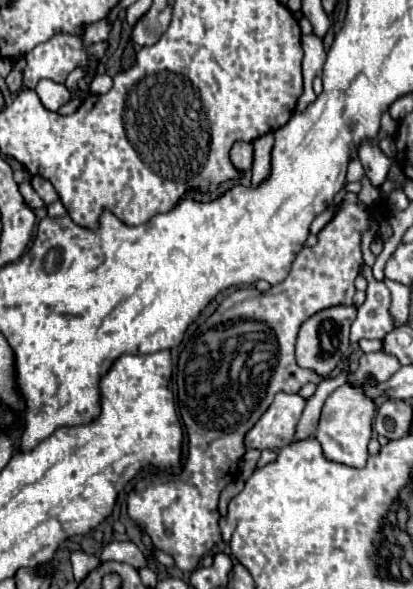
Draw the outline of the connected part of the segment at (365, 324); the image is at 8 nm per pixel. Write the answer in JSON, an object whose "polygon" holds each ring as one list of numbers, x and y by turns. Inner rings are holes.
{"polygon":[[362,265,360,275,368,281,366,301,358,307,358,315,350,327,350,339,356,343,360,339,384,339,388,331,394,329,392,317,388,315,390,295,382,281,376,281,372,267]]}

